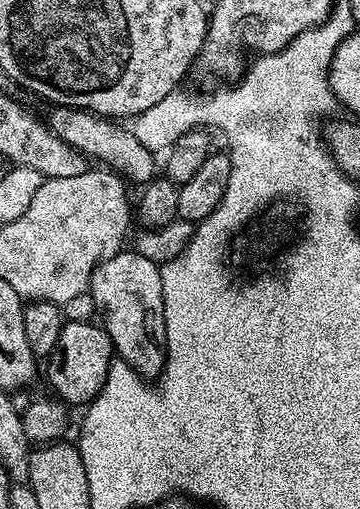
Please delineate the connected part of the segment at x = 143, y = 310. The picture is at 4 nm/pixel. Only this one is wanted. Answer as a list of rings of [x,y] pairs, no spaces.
[[[121,251],[106,259],[92,273],[90,298],[100,308],[104,330],[110,335],[115,356],[145,379],[159,378],[164,372],[166,352],[166,323],[164,322],[164,300],[162,299],[162,275],[160,265],[146,259],[135,251]]]

